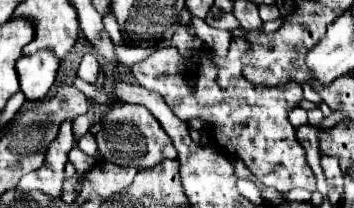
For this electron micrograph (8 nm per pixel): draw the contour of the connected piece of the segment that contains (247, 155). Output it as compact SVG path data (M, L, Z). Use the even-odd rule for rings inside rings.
M236 37L230 45L226 57L218 57L210 53L208 63L200 63L196 73L196 89L188 89L182 75L178 75L178 61L180 53L176 47L158 49L148 59L130 67L136 81L156 91L164 97L170 109L182 119L204 119L214 121L212 135L220 147L226 147L230 155L244 161L244 165L264 183L276 187L278 191L290 191L294 187L302 187L306 191L316 191L316 177L306 163L306 153L296 139L296 131L288 121L288 111L298 105L302 99L302 87L296 81L290 81L282 87L264 87L264 85L250 85L242 77L242 63L240 57L250 51L246 39ZM246 121L248 127L240 123Z

